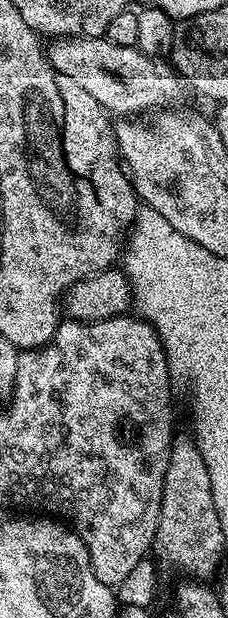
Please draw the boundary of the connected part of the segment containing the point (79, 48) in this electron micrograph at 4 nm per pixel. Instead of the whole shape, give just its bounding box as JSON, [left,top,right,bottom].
[48,36,179,117]

